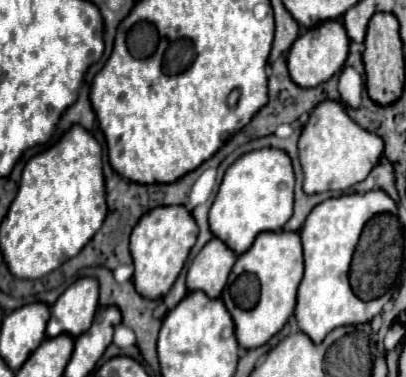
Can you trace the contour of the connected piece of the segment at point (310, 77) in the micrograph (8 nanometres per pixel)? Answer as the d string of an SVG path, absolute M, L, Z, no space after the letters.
M327 20L299 34L299 40L295 40L295 44L289 50L289 58L287 58L287 66L289 66L289 74L293 82L301 88L313 88L329 80L335 72L343 68L347 52L349 52L349 42L351 40L339 20Z

